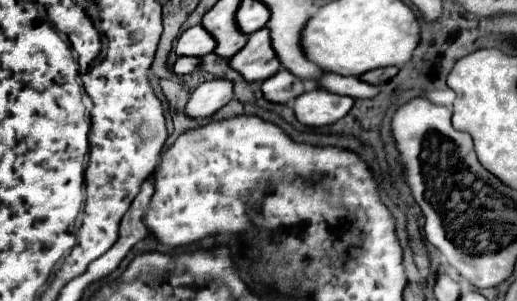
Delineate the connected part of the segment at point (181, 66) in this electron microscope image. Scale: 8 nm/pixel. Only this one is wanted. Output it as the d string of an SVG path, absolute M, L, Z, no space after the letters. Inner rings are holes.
M178 57L172 71L178 75L186 75L186 73L192 73L194 69L198 67L198 57Z

